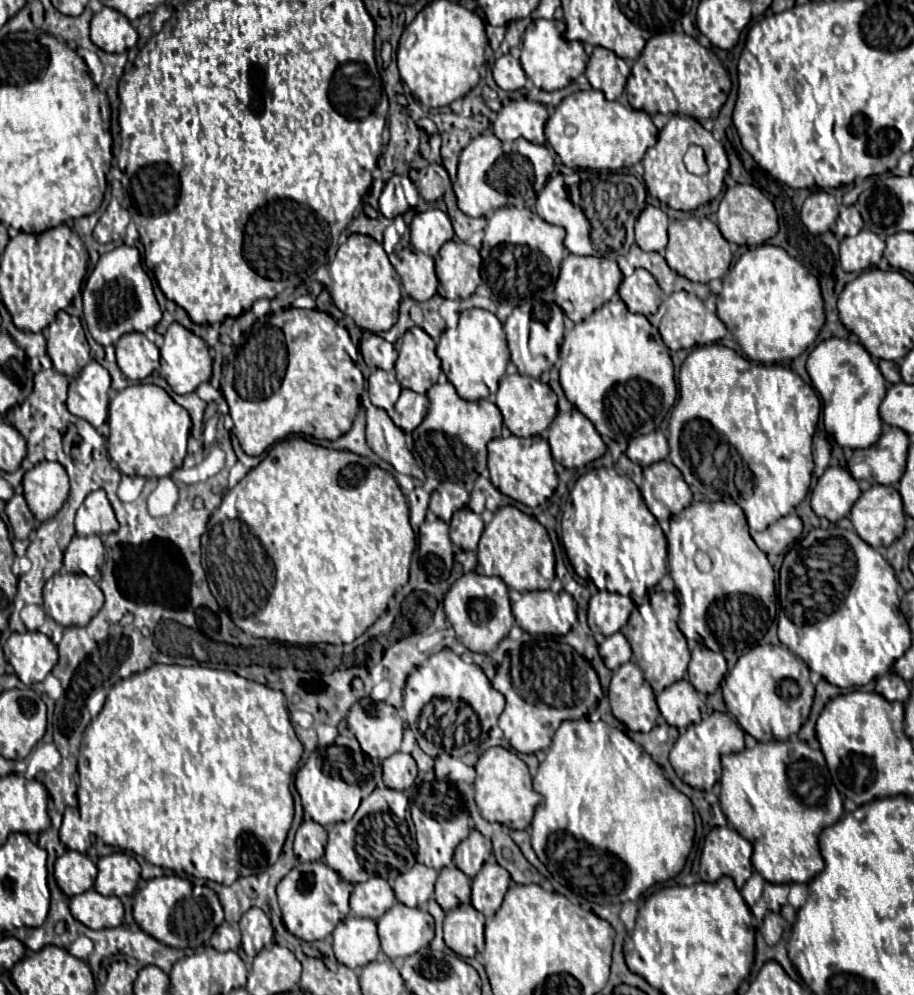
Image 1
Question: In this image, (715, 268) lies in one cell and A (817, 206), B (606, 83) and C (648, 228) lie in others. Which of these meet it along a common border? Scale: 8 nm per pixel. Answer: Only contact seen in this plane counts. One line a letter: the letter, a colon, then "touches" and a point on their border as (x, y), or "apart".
A: apart
B: apart
C: touches (667, 236)

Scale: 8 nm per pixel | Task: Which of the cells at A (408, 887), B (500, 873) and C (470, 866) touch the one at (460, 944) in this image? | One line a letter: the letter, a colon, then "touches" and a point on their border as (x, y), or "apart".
A: apart
B: touches (478, 911)
C: apart

